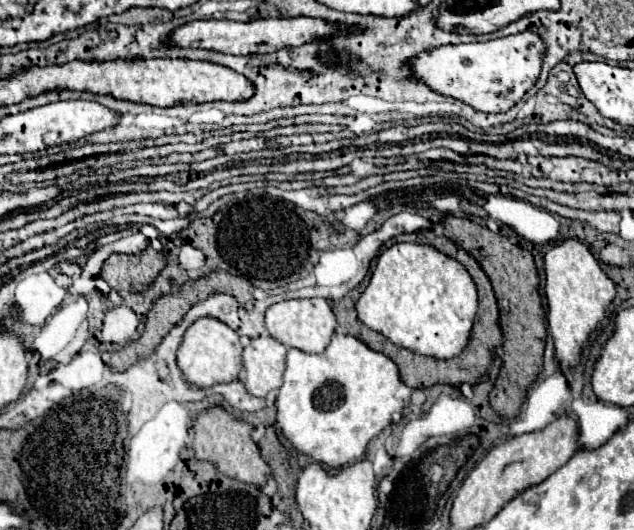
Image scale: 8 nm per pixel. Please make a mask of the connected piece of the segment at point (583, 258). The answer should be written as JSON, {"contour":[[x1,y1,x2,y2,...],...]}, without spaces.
{"contour":[[564,238,556,242,544,256,546,286,544,296,548,302,548,326,554,338,556,362,568,362,574,366,578,362,580,348,588,340,590,332,604,318,608,304,616,296,616,286,594,258,590,246,576,238]]}

